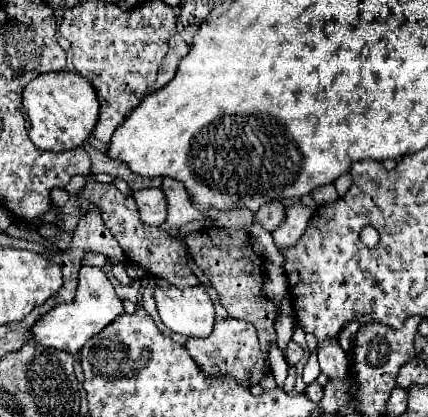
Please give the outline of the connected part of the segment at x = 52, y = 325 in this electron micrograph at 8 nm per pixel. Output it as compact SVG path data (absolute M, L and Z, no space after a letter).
M83 266L79 268L79 286L77 296L71 304L59 304L47 314L43 314L33 326L31 326L31 340L37 344L43 344L47 348L63 350L69 354L77 354L83 344L97 332L101 332L109 322L113 322L119 314L123 314L123 304L119 296L113 290L111 280L103 272L103 268L97 266Z

